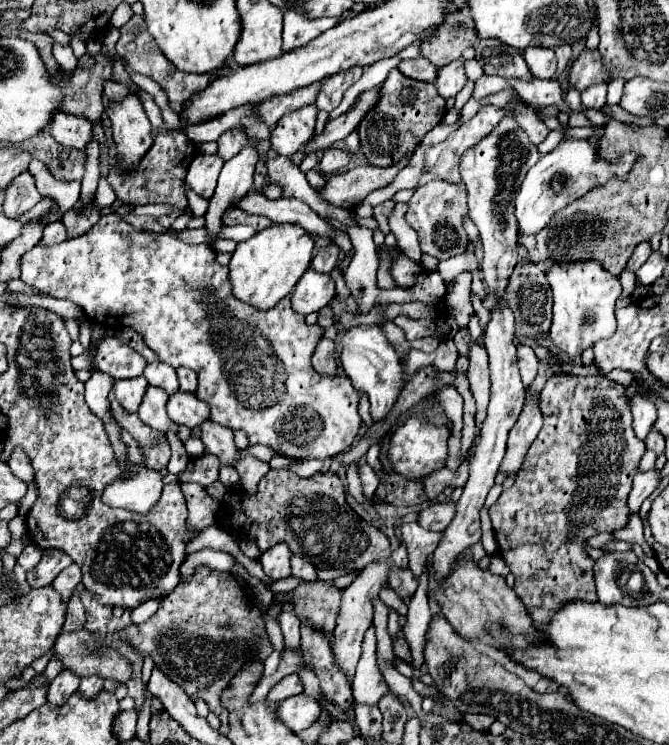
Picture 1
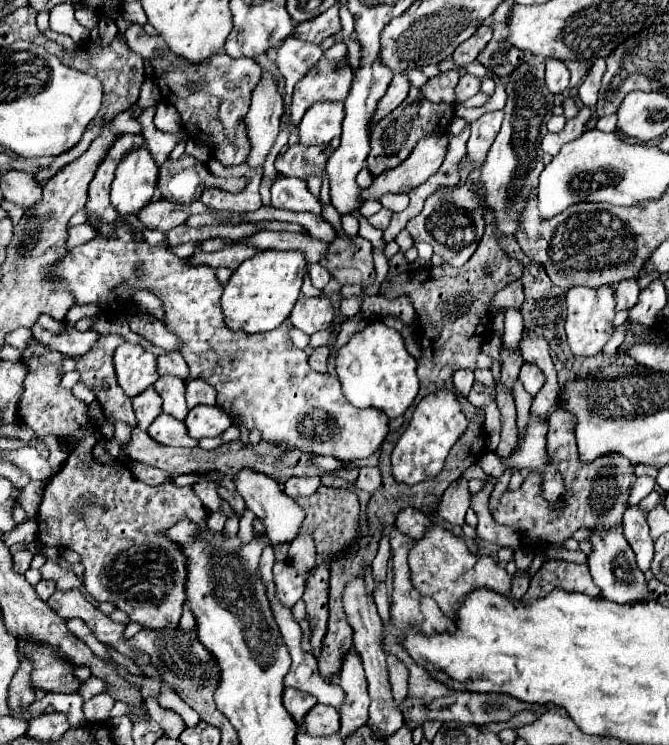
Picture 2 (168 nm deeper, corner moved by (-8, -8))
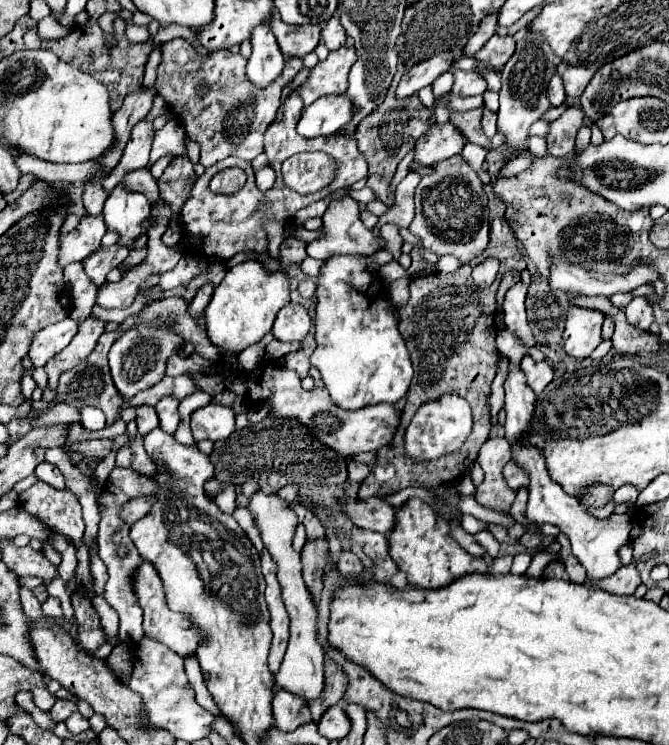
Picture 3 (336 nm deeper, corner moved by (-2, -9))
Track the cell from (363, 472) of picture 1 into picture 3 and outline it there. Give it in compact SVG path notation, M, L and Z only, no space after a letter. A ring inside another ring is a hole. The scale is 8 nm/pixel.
M349 462L347 468L349 468L349 482L357 482L357 484L363 482L371 470L367 464L361 462Z

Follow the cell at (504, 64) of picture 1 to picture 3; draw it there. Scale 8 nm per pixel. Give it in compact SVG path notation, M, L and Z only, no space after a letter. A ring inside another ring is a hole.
M493 36L489 38L489 42L475 54L477 60L493 66L495 70L501 70L501 66L505 66L505 62L513 56L515 50L515 38L513 36Z

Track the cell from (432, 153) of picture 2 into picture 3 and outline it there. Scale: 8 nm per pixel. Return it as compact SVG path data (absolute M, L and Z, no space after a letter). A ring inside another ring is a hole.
M453 122L433 124L427 134L421 136L415 144L415 162L431 166L433 162L451 158L463 150L465 142L467 140L459 132L459 128L453 126Z

